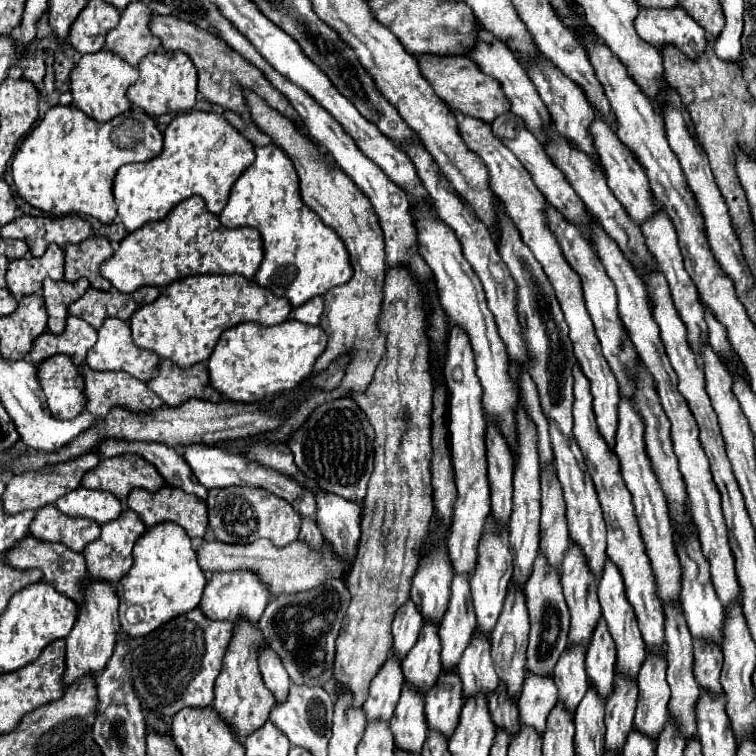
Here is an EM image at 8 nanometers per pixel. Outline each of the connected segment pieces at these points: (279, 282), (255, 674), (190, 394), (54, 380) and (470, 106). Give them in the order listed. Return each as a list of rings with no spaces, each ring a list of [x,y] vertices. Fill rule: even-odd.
[[[273,143],[255,147],[255,163],[237,179],[219,219],[225,227],[253,227],[263,239],[263,263],[255,281],[275,297],[285,297],[293,309],[351,279],[351,263],[343,241],[323,225],[299,195],[291,159]]]
[[[239,619],[235,623],[235,631],[233,631],[233,639],[227,647],[227,653],[223,657],[223,667],[219,673],[219,679],[215,679],[215,701],[213,707],[215,711],[221,713],[221,717],[231,725],[231,729],[243,739],[247,735],[251,735],[251,731],[259,729],[267,719],[269,713],[275,705],[275,697],[271,695],[271,691],[265,687],[263,679],[261,679],[261,671],[259,671],[259,653],[261,649],[267,647],[267,641],[263,637],[263,633],[259,631],[257,625]]]
[[[195,363],[195,365],[187,367],[187,369],[177,367],[177,365],[173,365],[173,367],[161,367],[159,375],[147,381],[147,387],[151,391],[155,391],[167,405],[179,405],[179,403],[183,403],[187,399],[193,399],[193,397],[205,397],[207,385],[209,385],[207,363]]]
[[[53,355],[37,363],[37,379],[47,397],[53,419],[73,419],[83,409],[83,377],[67,355]]]
[[[419,55],[417,61],[419,61],[423,77],[427,77],[427,81],[433,85],[435,93],[439,97],[443,97],[445,103],[449,107],[453,107],[453,111],[481,119],[485,123],[491,123],[491,119],[495,119],[495,115],[509,111],[507,97],[499,89],[499,83],[495,83],[489,75],[483,75],[475,67],[475,63],[471,63],[471,59],[467,59],[463,55]]]

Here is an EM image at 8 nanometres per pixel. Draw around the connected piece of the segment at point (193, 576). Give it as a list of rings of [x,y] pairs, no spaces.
[[[159,523],[147,529],[133,547],[133,567],[117,581],[119,619],[129,637],[143,637],[175,615],[195,609],[207,579],[197,563],[189,535],[175,523]]]

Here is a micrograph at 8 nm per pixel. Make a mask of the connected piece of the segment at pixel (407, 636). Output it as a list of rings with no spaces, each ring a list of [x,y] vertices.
[[[409,601],[405,605],[401,605],[399,611],[395,613],[395,621],[393,621],[391,657],[399,659],[399,661],[403,657],[407,657],[407,653],[417,643],[421,627],[423,627],[423,619],[421,619],[419,611],[415,609],[415,605],[411,605]]]

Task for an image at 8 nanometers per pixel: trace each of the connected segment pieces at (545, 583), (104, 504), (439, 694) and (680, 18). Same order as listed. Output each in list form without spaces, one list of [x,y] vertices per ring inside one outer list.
[[[537,555],[537,561],[535,561],[535,569],[533,569],[531,581],[527,581],[527,587],[523,589],[523,593],[525,593],[525,601],[527,601],[527,609],[529,609],[529,619],[531,619],[531,631],[529,631],[529,649],[527,649],[527,671],[529,671],[529,673],[535,673],[535,675],[543,675],[543,677],[547,677],[547,675],[551,675],[551,673],[553,673],[553,669],[555,669],[555,665],[557,665],[557,661],[559,661],[561,653],[563,653],[563,651],[567,649],[567,631],[569,631],[569,615],[567,615],[567,605],[565,605],[565,599],[563,599],[563,591],[561,591],[559,575],[555,575],[555,573],[551,571],[551,567],[547,567],[547,565],[543,563],[543,559],[539,559],[539,555]]]
[[[77,487],[75,491],[63,495],[55,505],[61,513],[69,517],[87,517],[99,525],[117,519],[123,511],[121,501],[113,493],[83,487]]]
[[[441,675],[435,687],[425,695],[425,719],[429,729],[439,731],[445,739],[451,739],[459,725],[463,707],[463,691],[459,687],[459,675]]]
[[[677,5],[671,9],[659,9],[659,7],[639,7],[639,15],[635,17],[635,29],[639,33],[641,39],[645,39],[647,43],[655,45],[655,47],[663,47],[663,45],[677,45],[683,53],[687,53],[689,57],[699,57],[703,53],[703,47],[707,43],[707,33],[703,31],[703,27],[699,23],[695,23],[693,17],[689,17],[689,13]]]

